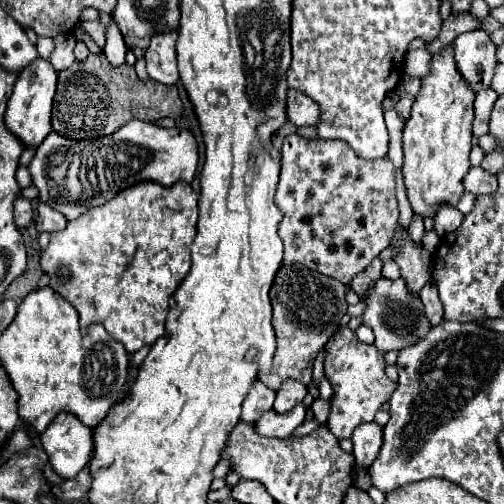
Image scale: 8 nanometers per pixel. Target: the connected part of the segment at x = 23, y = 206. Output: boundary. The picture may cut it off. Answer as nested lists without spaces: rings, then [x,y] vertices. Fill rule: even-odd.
[[[17,198],[13,204],[13,216],[15,216],[15,224],[17,228],[27,228],[33,222],[33,208],[31,202],[27,198]]]

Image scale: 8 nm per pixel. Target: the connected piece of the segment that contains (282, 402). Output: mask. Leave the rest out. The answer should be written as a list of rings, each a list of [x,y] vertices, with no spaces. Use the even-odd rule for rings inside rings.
[[[287,380],[287,382],[283,382],[281,390],[277,392],[277,398],[275,398],[275,402],[273,402],[273,410],[275,410],[277,414],[285,414],[285,412],[289,412],[295,404],[303,402],[305,394],[307,394],[307,388],[305,388],[301,382],[297,382],[297,380]]]

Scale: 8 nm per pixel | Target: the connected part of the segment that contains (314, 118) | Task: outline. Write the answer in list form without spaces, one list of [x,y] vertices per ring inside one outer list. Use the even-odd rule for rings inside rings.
[[[291,88],[287,100],[287,118],[295,126],[315,126],[319,122],[319,106],[307,94]]]

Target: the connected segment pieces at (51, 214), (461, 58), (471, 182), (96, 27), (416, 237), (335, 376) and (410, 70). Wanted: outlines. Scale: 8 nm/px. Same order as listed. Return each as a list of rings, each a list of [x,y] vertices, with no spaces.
[[[39,204],[37,208],[37,218],[35,218],[35,228],[37,232],[61,232],[67,226],[67,218],[51,208],[49,204]]]
[[[479,28],[457,36],[453,40],[453,54],[459,74],[471,86],[473,92],[489,88],[491,78],[495,74],[497,58],[495,58],[495,46],[487,32]]]
[[[477,166],[467,172],[467,178],[463,178],[463,186],[465,186],[465,192],[473,196],[493,194],[497,190],[497,178]]]
[[[87,22],[87,24],[81,24],[81,28],[95,40],[95,44],[99,48],[105,46],[105,28],[103,28],[103,24],[99,24],[99,22]]]
[[[413,216],[413,222],[411,222],[411,226],[409,226],[409,236],[411,236],[411,240],[413,240],[417,246],[421,246],[423,234],[425,234],[425,230],[423,230],[423,220],[419,220],[417,216]]]
[[[349,326],[337,330],[325,344],[325,376],[333,388],[327,428],[337,438],[349,438],[359,424],[373,422],[375,412],[391,398],[397,382],[385,374],[385,366],[385,352],[379,352],[373,344],[363,344]]]
[[[421,48],[421,50],[409,50],[405,54],[405,74],[407,76],[417,76],[417,78],[425,78],[427,74],[431,74],[431,54]]]

